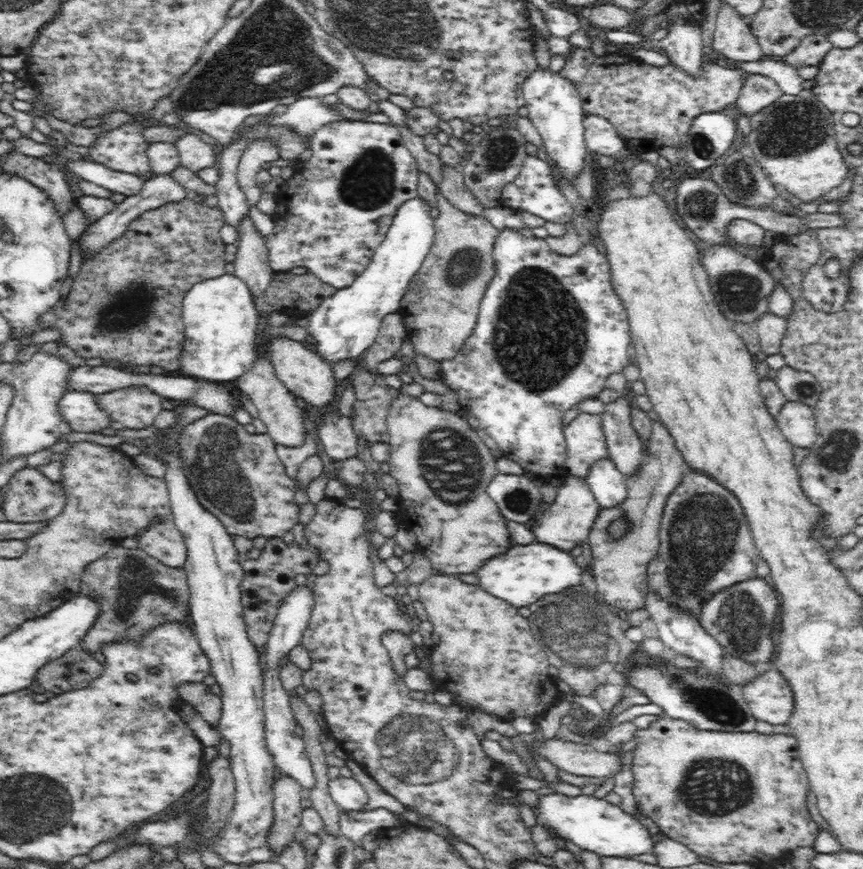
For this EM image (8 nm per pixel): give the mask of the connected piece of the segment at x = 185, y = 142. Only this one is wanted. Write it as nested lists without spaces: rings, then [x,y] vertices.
[[[184,134],[174,144],[180,153],[181,166],[188,168],[192,173],[215,166],[216,156],[213,146],[206,144],[198,136]]]

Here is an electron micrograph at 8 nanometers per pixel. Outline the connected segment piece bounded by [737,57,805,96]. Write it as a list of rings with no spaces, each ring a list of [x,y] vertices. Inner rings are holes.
[[[764,57],[754,62],[741,62],[737,68],[748,74],[770,77],[780,87],[783,94],[799,96],[800,93],[805,93],[802,85],[804,79],[798,74],[797,68],[778,58]]]

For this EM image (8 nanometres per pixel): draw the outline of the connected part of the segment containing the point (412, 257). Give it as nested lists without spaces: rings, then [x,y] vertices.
[[[420,196],[403,202],[396,210],[386,239],[378,246],[364,272],[348,288],[337,290],[312,312],[307,332],[316,340],[318,356],[332,366],[344,359],[354,359],[367,351],[377,337],[382,320],[398,315],[412,276],[422,266],[435,240],[431,207]]]

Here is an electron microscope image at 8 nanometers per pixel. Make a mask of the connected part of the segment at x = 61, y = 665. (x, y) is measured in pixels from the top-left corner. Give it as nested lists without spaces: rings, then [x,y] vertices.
[[[79,648],[71,649],[61,658],[40,667],[35,675],[42,688],[56,695],[86,688],[105,671],[93,654]]]

